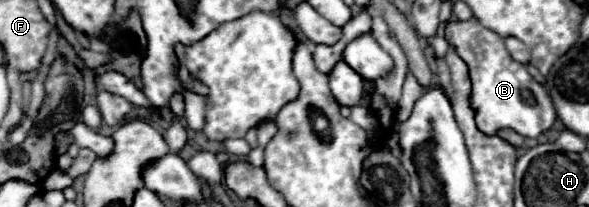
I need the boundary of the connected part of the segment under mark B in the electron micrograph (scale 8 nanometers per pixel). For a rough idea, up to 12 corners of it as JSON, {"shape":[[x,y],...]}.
{"shape":[[447,22],[469,66],[477,126],[537,138],[557,120],[551,96],[479,24]]}

